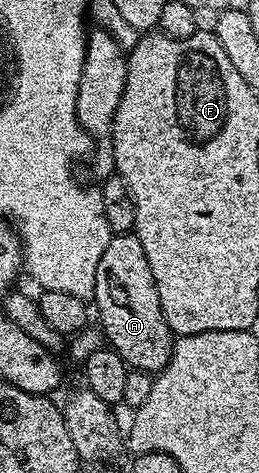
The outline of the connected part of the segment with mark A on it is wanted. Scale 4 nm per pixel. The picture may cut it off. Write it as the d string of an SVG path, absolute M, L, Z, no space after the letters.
M136 233L113 234L110 244L106 244L106 252L102 252L102 260L98 260L94 310L100 313L100 326L108 337L107 345L122 356L129 368L145 370L155 376L168 367L174 335L166 324L166 316L162 316L158 288L142 240L138 240Z

